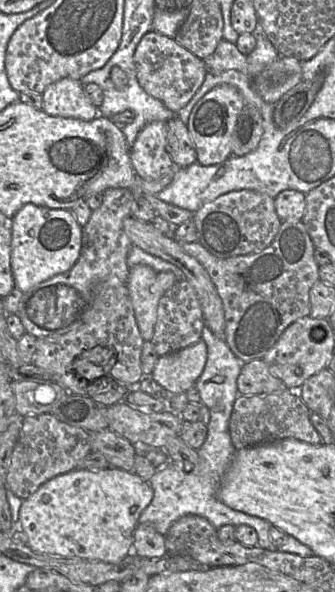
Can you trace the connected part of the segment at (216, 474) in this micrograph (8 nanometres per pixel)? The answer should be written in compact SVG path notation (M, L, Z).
M206 325L203 327L201 338L207 346L207 360L194 387L200 393L200 404L209 409L210 422L207 426L207 437L197 450L199 462L191 472L184 472L174 463L169 462L164 468L156 471L149 481L154 491L153 500L140 515L139 523L151 524L160 534L165 536L175 521L185 515L193 514L206 518L217 530L224 525L250 526L258 534L257 546L270 551L278 550L278 547L270 539L269 531L272 527L270 522L234 510L225 505L218 497L219 487L236 453L229 432L229 420L233 404L239 395L237 379L245 362L231 351L226 340L216 337Z

